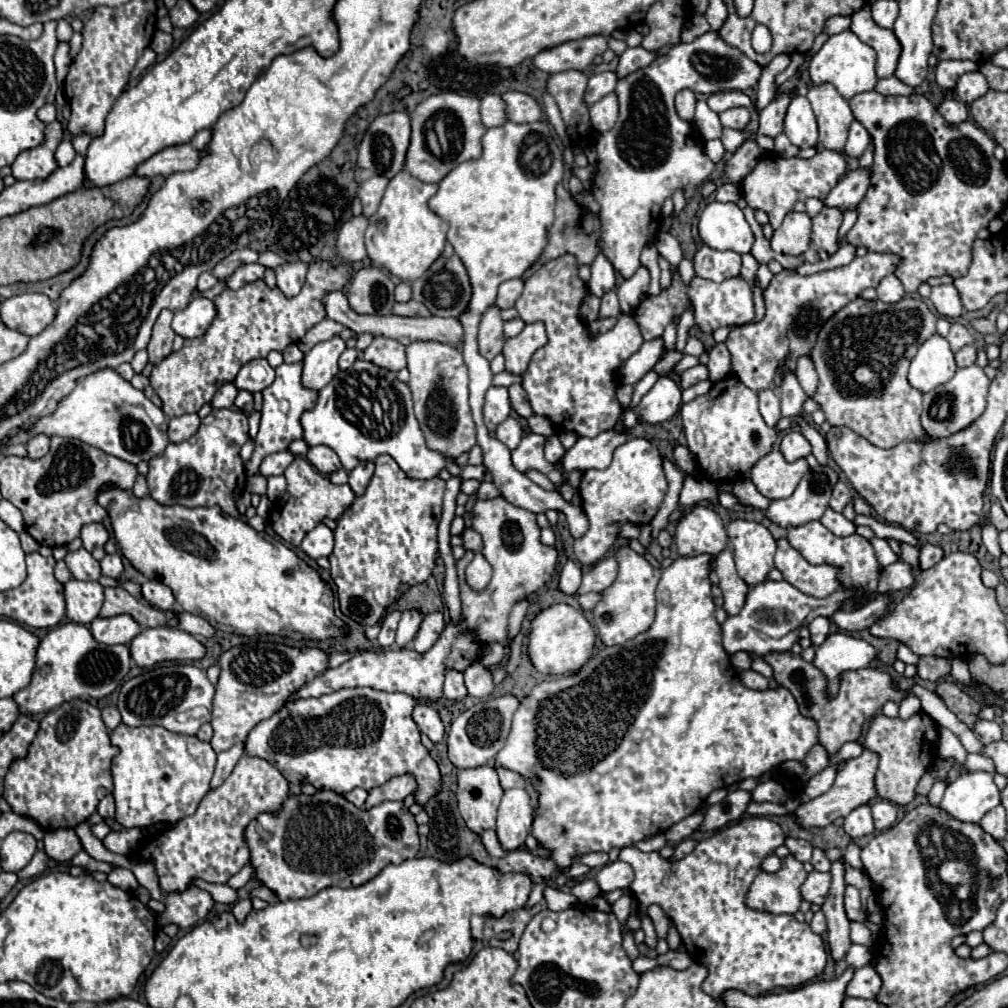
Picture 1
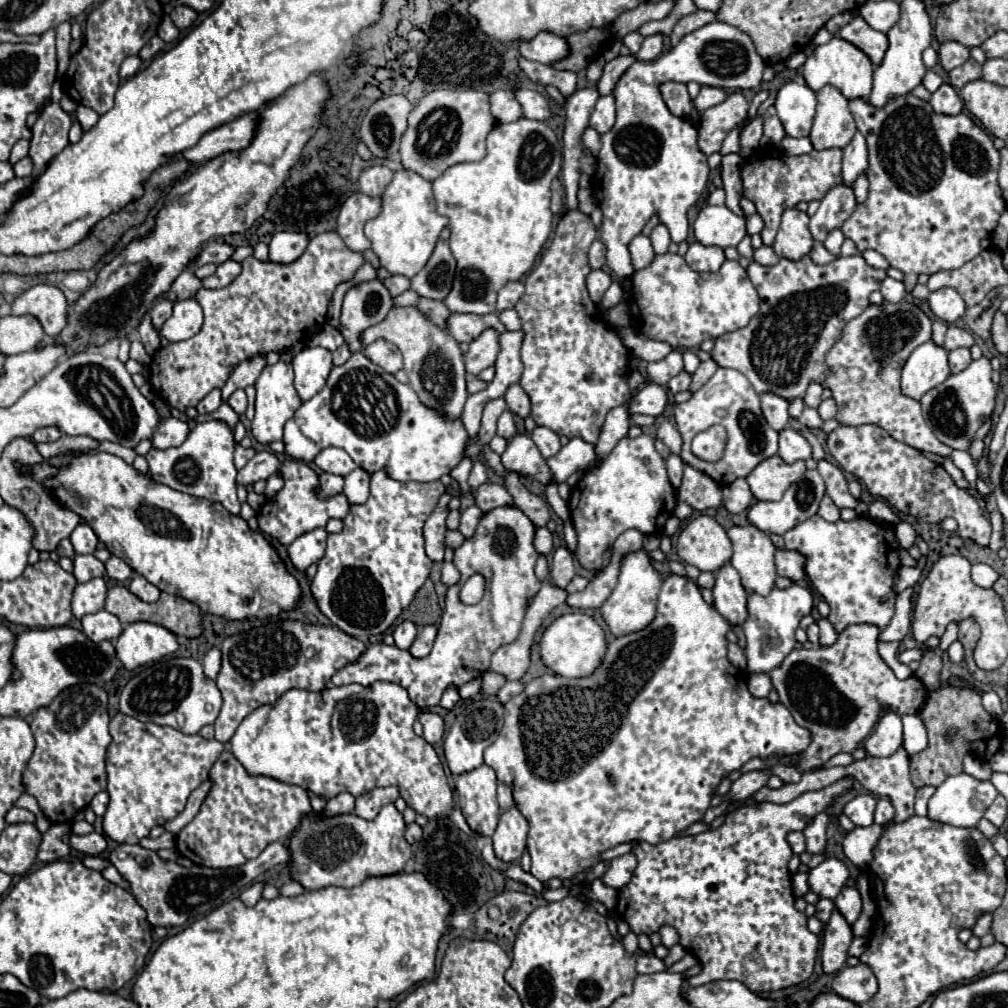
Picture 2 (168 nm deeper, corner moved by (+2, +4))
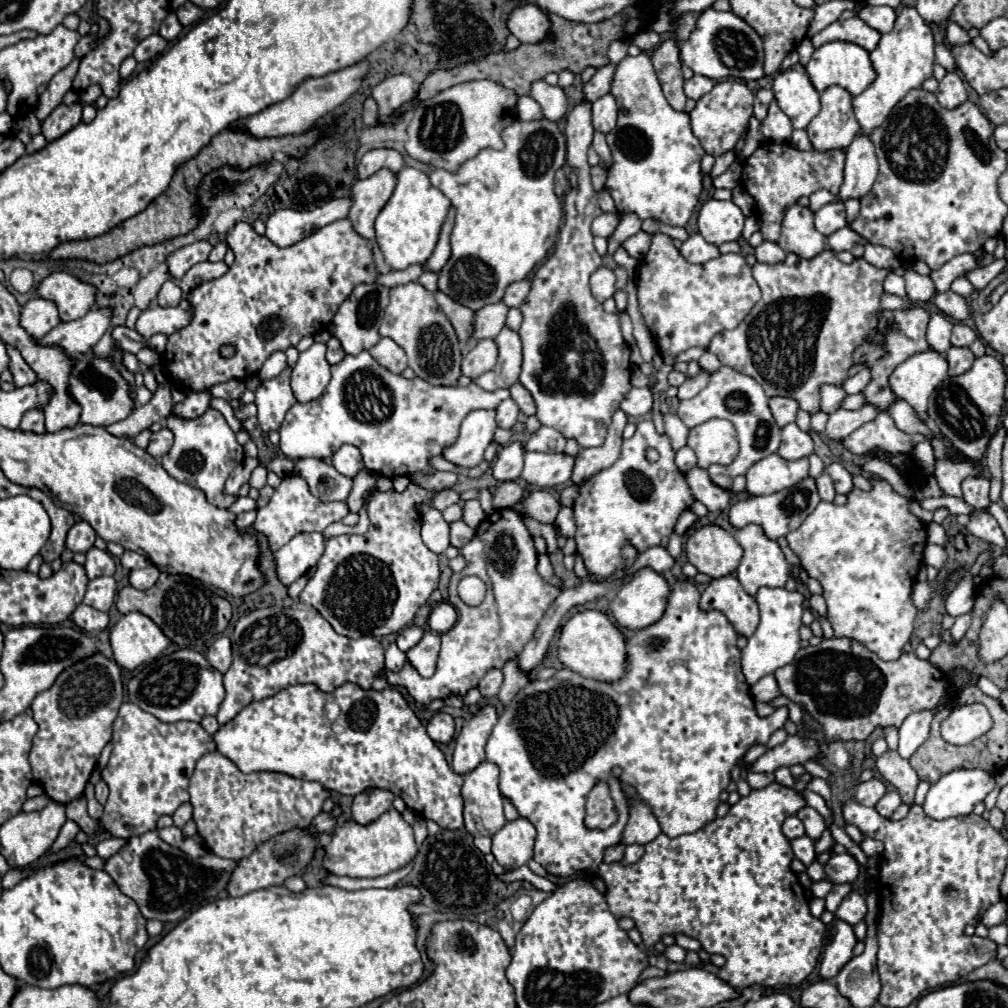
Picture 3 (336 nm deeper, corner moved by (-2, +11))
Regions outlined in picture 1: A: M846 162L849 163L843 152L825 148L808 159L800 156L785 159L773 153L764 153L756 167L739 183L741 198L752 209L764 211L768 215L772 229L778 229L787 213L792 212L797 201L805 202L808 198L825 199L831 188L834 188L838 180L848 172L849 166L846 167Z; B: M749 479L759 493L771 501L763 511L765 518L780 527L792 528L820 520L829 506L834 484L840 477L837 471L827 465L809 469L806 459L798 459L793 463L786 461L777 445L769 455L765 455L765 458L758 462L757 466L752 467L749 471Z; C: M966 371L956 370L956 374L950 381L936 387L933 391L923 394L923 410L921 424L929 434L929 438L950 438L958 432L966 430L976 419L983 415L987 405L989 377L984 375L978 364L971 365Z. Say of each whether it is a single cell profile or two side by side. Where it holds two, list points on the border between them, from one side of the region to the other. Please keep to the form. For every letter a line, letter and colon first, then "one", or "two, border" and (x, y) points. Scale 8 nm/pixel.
A: one
B: two, border (809, 469), (787, 497), (775, 499), (771, 502)
C: one

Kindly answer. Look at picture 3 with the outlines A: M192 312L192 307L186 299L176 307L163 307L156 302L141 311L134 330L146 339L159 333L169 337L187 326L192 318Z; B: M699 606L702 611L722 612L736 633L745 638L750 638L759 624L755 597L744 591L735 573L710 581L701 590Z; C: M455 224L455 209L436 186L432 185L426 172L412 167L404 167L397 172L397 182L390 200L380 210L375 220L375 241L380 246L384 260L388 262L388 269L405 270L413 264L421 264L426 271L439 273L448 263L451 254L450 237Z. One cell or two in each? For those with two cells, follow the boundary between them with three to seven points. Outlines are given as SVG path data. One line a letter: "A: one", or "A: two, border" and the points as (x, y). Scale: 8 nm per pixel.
A: one
B: one
C: two, border (451, 207), (442, 222), (433, 252), (423, 265)

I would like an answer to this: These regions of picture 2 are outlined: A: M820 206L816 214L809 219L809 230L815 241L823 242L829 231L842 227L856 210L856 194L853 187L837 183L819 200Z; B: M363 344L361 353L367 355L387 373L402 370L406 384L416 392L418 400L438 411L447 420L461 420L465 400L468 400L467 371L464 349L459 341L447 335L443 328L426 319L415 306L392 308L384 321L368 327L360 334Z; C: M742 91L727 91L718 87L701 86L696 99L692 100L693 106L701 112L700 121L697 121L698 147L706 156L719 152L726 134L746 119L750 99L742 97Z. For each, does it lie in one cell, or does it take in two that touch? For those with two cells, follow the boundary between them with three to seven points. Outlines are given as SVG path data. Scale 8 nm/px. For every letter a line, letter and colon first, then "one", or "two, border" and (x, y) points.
A: one
B: two, border (363, 346), (376, 338), (385, 338), (401, 354), (402, 370)
C: two, border (730, 91), (722, 102), (713, 104), (701, 112)

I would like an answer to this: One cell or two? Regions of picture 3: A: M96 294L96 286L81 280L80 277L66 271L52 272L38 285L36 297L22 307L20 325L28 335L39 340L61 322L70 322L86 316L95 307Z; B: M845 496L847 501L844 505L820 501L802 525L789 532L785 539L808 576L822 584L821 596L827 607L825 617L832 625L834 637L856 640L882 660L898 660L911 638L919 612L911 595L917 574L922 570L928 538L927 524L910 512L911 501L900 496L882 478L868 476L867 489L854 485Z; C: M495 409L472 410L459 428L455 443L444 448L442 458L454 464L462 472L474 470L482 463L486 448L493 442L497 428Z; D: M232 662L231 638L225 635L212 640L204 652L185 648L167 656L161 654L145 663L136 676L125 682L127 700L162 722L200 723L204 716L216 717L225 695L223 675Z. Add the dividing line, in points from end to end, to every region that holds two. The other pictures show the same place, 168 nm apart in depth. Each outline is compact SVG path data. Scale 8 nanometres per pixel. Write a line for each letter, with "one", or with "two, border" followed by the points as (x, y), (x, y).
A: two, border (36, 296), (50, 299), (57, 307), (59, 318), (62, 321)
B: one
C: one
D: two, border (204, 652), (204, 657), (222, 675)

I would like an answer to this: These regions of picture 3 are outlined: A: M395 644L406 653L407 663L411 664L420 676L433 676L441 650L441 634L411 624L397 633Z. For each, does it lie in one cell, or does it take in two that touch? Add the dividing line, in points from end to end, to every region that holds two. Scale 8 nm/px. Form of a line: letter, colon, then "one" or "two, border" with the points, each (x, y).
A: two, border (425, 628), (421, 638), (404, 652)

